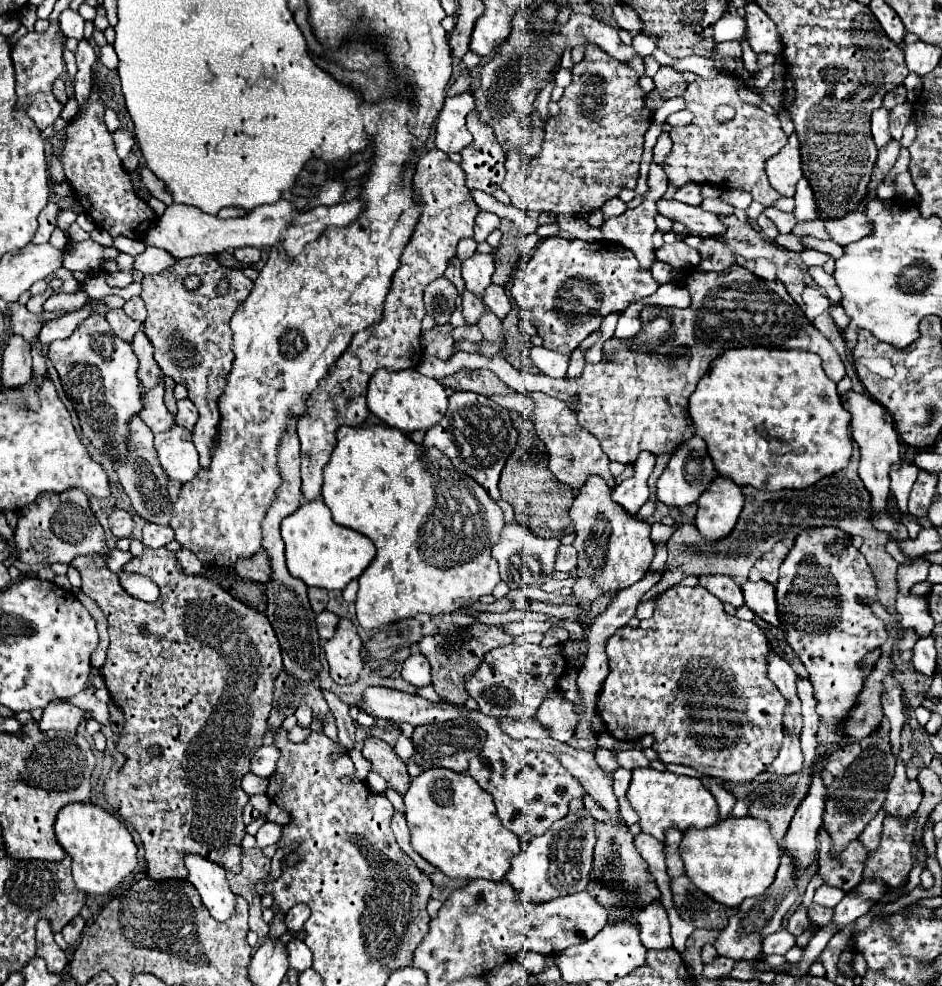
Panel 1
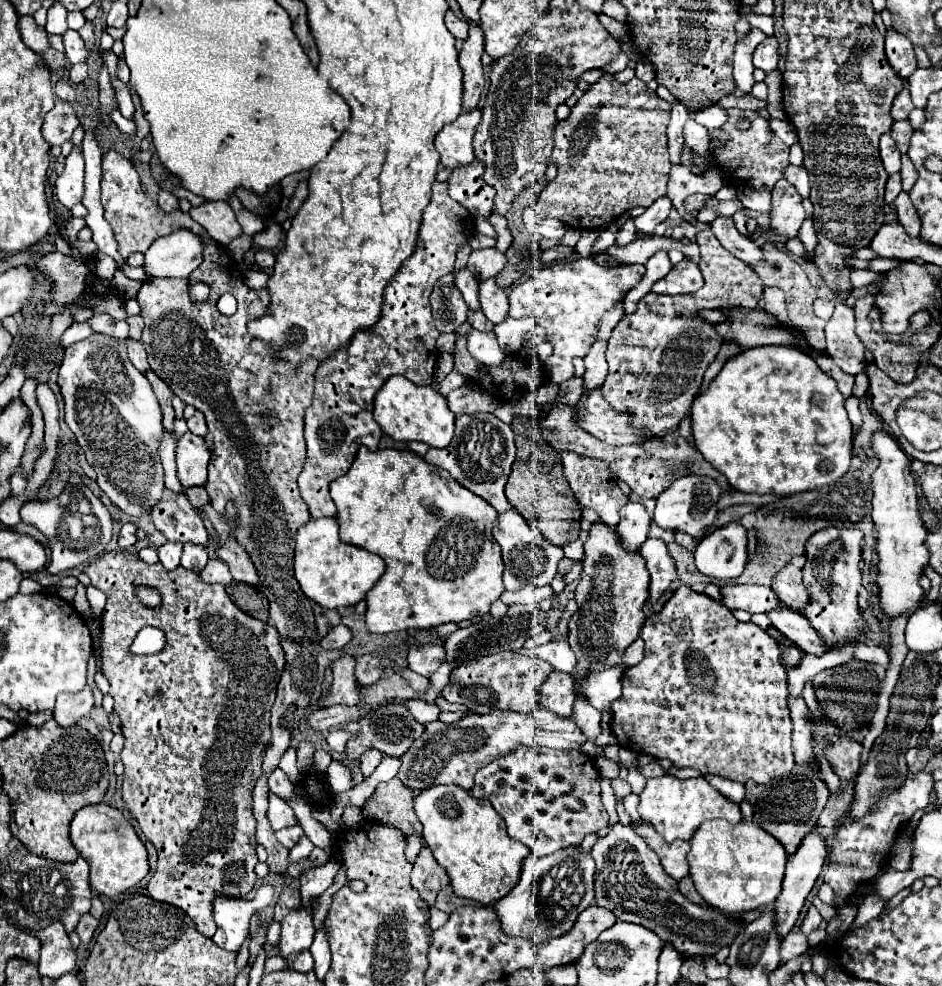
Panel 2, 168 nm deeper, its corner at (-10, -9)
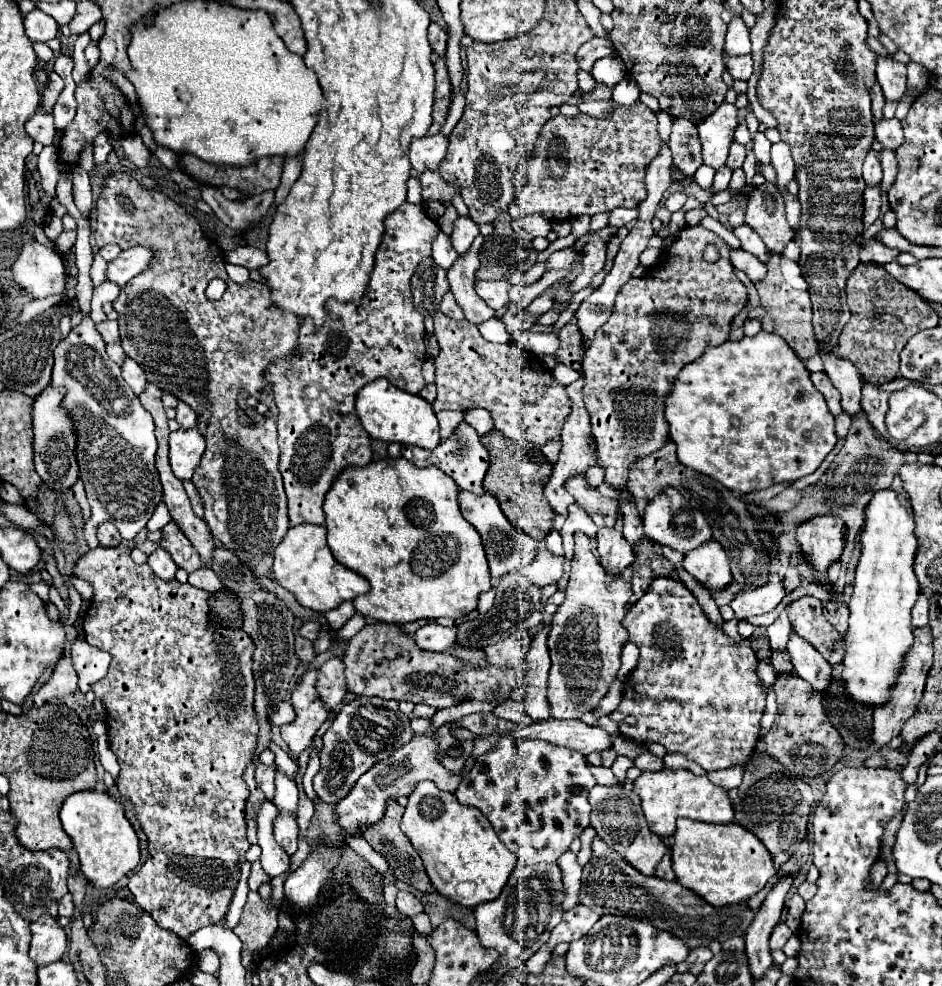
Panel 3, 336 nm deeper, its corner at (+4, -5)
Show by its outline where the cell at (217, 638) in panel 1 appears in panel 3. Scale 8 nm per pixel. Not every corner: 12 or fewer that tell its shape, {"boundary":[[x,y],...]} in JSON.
{"boundary":[[97,546],[93,692],[187,940],[227,914],[257,744],[253,640]]}

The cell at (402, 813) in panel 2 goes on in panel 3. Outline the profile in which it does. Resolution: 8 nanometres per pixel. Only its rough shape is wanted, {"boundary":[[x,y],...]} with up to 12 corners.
{"boundary":[[389,800],[381,822],[363,838],[385,856],[395,876],[433,892],[423,862],[399,822],[403,806]]}

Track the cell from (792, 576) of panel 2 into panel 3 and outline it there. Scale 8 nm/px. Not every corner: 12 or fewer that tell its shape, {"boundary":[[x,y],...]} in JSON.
{"boundary":[[817,598],[789,602],[793,630],[829,664],[843,660],[845,648],[827,622]]}

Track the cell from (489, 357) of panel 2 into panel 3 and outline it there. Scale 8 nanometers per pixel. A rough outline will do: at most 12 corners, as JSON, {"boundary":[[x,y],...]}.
{"boundary":[[497,318],[479,324],[489,342],[509,342],[503,322]]}

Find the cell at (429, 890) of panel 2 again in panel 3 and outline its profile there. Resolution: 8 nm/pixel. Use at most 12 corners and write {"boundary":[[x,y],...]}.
{"boundary":[[397,892],[397,908],[405,916],[423,912],[421,904],[413,894]]}

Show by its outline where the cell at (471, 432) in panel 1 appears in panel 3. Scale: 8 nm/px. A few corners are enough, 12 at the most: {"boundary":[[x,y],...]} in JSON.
{"boundary":[[465,420],[433,452],[405,444],[403,458],[437,466],[467,492],[485,494],[489,452]]}

